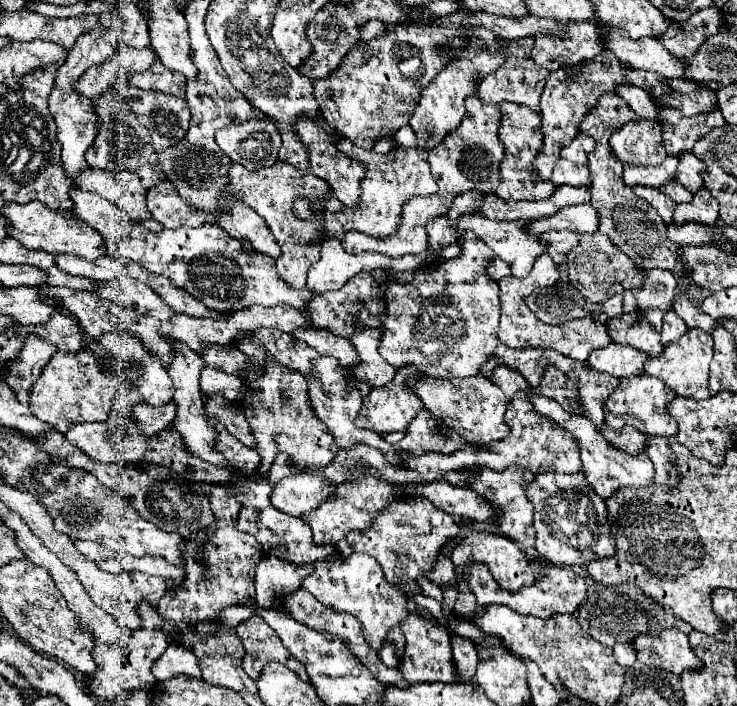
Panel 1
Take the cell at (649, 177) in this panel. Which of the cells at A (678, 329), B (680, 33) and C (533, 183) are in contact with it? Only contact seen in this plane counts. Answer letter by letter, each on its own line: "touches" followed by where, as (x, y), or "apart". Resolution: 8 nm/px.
A: apart
B: apart
C: apart

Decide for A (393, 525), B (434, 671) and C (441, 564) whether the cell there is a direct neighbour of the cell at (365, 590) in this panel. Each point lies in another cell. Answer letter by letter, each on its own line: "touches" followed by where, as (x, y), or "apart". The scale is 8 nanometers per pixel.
A: touches (382, 572)
B: touches (406, 616)
C: apart

